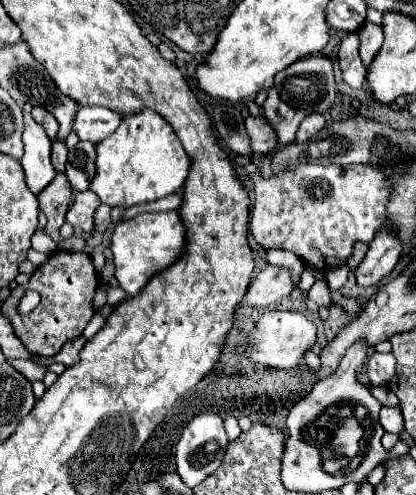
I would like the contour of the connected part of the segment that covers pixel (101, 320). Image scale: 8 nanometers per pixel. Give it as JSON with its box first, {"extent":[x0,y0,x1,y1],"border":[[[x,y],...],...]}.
{"extent":[84,312,106,340],"border":[[[96,312],[94,318],[88,322],[88,326],[86,326],[86,330],[84,330],[84,338],[90,340],[90,338],[92,338],[104,324],[106,324],[106,318],[104,318],[100,312]]]}

